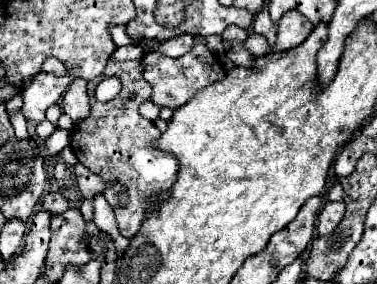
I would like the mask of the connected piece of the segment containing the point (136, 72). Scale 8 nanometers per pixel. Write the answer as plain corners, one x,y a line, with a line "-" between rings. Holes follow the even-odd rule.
139,59
109,63
105,67
105,73
89,81
87,85
89,85
89,97
91,97
91,115
75,127
71,135
71,149
77,155
79,163
83,163
91,173
101,175
109,183
103,197
115,211
117,227
121,235
131,239
139,231
141,221
145,219
145,211
151,209
153,195
157,199
161,191
169,191
169,187
175,183
179,163
171,153
159,151
153,145
159,139
161,131
153,125
153,121
143,119
139,115
139,105
151,97
151,87
141,75
-
103,77
119,77
123,83
119,95
107,103
99,103
93,95
95,87
101,83
-
111,179
117,179
117,183
111,185
-
121,191
129,193
129,201
125,207
119,201

